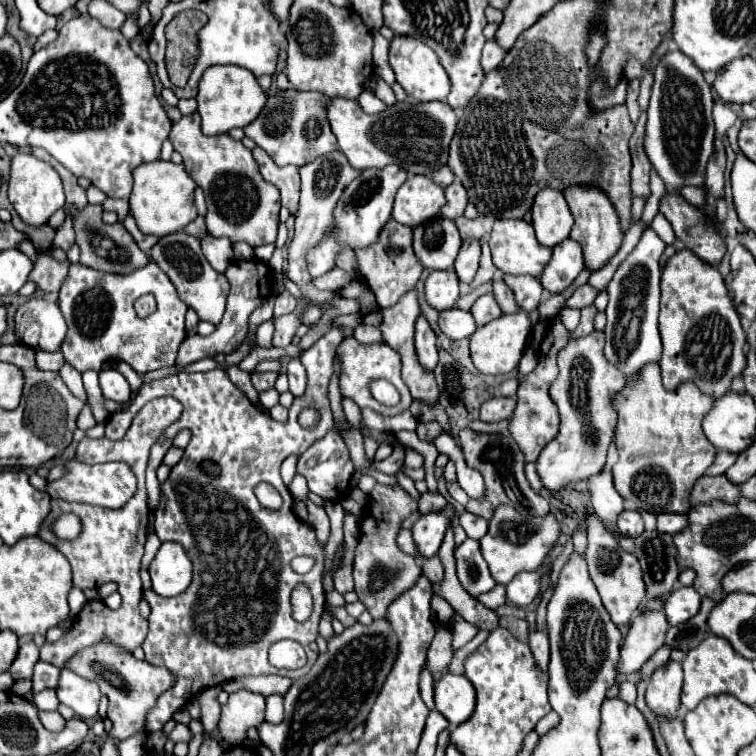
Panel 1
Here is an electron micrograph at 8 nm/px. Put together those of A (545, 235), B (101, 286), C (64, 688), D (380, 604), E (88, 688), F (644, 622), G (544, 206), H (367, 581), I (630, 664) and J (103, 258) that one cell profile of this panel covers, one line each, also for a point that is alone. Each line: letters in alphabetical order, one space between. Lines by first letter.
A G
B
C E
D H
F I
J

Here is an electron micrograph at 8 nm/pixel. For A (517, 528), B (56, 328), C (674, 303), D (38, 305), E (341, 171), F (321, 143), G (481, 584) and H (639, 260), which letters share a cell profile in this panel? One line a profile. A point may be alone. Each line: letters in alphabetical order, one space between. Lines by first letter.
A
B D
C
E
F
G
H

